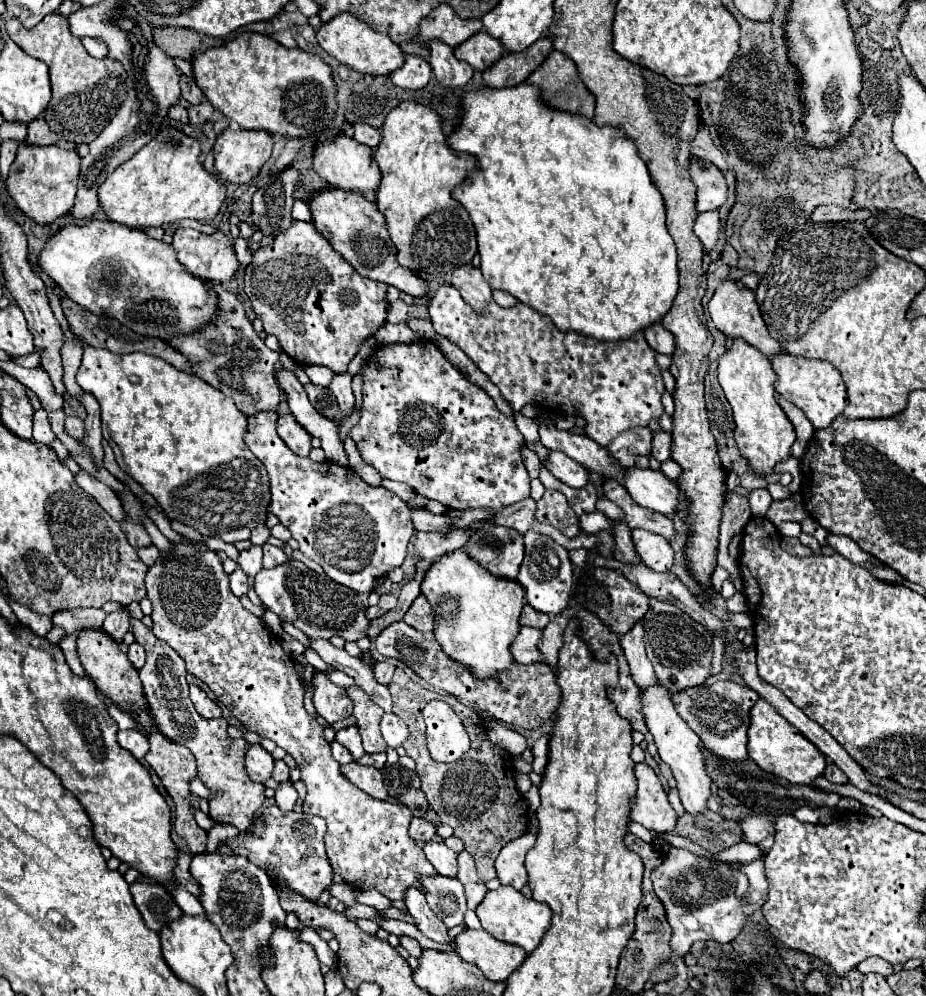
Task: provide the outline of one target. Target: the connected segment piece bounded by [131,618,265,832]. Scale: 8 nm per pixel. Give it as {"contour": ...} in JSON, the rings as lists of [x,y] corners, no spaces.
{"contour":[[[133,618],[131,624],[133,624],[135,642],[141,644],[145,648],[145,652],[147,652],[147,664],[139,670],[139,678],[141,678],[141,684],[143,684],[143,690],[145,690],[145,696],[147,696],[147,702],[149,702],[149,708],[151,708],[151,716],[153,716],[153,722],[155,722],[157,730],[163,732],[163,736],[169,738],[171,742],[187,746],[191,750],[191,754],[195,756],[195,760],[197,760],[197,778],[211,790],[211,796],[209,796],[209,816],[211,816],[211,820],[221,822],[221,824],[233,824],[233,826],[239,828],[239,832],[245,832],[245,828],[249,828],[249,824],[255,820],[259,808],[265,802],[263,784],[253,782],[243,772],[243,750],[247,750],[247,742],[243,738],[231,738],[227,734],[225,718],[203,720],[195,712],[195,706],[189,700],[189,684],[185,680],[187,672],[185,672],[183,660],[177,656],[175,650],[171,650],[167,644],[163,644],[163,640],[159,640],[151,632],[151,628],[147,628],[141,620]]]}

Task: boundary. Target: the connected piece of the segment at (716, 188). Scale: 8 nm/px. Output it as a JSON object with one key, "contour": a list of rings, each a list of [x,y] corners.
{"contour":[[[691,158],[691,180],[697,188],[697,212],[717,210],[727,200],[727,184],[721,170],[701,158]]]}

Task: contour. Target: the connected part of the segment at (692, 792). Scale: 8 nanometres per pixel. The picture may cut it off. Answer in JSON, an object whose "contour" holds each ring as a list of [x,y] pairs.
{"contour":[[[653,684],[653,686],[641,690],[641,712],[643,712],[645,724],[649,728],[649,734],[653,734],[659,758],[671,768],[671,772],[677,780],[677,792],[681,796],[681,802],[683,802],[685,810],[689,814],[695,814],[695,816],[701,814],[701,810],[707,808],[707,798],[711,796],[711,788],[709,788],[711,780],[705,772],[701,738],[677,714],[669,692],[661,684]]]}

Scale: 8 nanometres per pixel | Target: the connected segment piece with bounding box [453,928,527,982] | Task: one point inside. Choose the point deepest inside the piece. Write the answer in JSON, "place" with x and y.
{"place":[496,960]}

